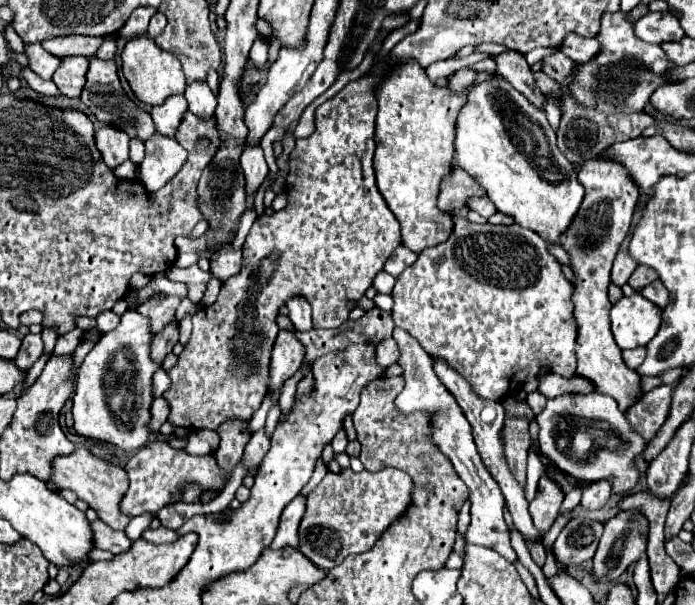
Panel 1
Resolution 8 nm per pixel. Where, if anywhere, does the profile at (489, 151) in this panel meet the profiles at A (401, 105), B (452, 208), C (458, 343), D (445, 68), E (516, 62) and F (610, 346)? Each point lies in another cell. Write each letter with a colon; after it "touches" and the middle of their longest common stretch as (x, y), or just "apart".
A: touches (457, 116)
B: touches (471, 175)
C: touches (532, 230)
D: touches (455, 72)
E: touches (519, 92)
F: touches (579, 206)

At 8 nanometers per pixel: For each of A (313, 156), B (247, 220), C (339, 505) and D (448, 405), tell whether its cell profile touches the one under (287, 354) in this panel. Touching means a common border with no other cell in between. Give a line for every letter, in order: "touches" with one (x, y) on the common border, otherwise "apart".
A: touches (268, 361)
B: apart
C: apart
D: apart

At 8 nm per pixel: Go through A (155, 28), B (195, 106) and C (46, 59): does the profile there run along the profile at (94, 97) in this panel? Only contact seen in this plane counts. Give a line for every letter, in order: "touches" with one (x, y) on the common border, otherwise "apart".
A: apart
B: apart
C: apart

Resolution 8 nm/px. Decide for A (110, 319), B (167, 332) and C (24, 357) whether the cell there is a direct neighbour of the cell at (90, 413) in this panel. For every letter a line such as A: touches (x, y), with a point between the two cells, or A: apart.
A: touches (112, 329)
B: touches (150, 351)
C: apart

